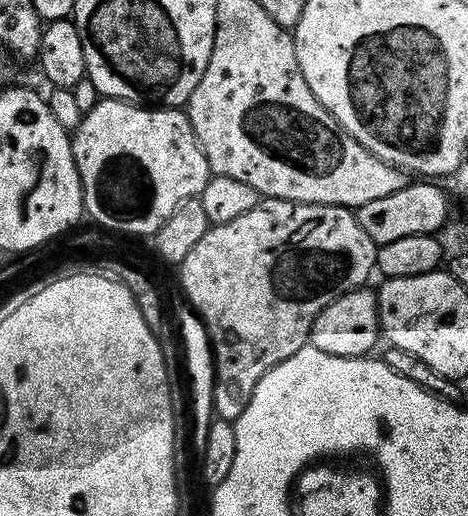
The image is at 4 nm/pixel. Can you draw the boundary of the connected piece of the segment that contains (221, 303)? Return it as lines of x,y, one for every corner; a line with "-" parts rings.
269,197
261,199
253,211
248,211
246,215
241,215
238,219
233,219
230,223
212,225
205,235
201,235
201,240
185,255
183,264
178,266
179,285
183,288
183,293
187,296
187,301
193,313
203,322
207,329
208,339
211,344
211,354
214,357
214,389
212,391
213,413
220,421
234,422
249,407
249,399
261,379
261,375
273,368
277,363
289,359
297,351
301,351
303,345
308,344
311,336
311,328
315,322
315,317
329,303
333,303
341,295
345,295
354,289
364,288
368,284
371,273
376,272
375,251
377,246
365,231
361,231
361,223
357,223
354,212
346,209
344,205
314,205
313,203
297,203
296,201
286,201

